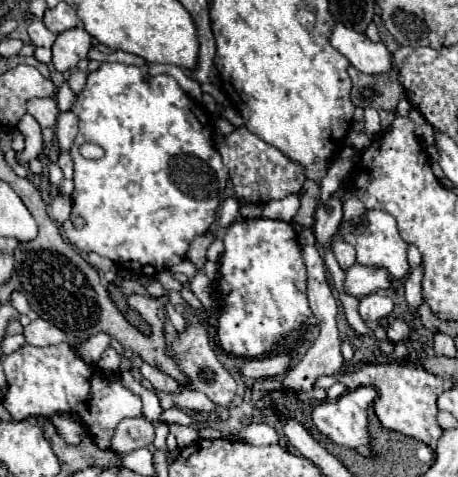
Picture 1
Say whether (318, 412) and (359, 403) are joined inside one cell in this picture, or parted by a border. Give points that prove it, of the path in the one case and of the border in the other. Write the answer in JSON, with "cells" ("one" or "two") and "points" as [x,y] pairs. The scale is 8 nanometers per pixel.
{"cells":"one","points":[[346,415],[353,397],[360,402]]}

